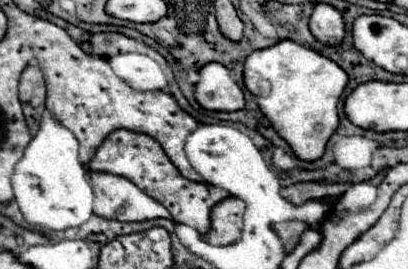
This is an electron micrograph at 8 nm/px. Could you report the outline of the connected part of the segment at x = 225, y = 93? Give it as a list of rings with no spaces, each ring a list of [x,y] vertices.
[[[207,63],[199,75],[201,79],[195,85],[195,99],[201,107],[209,111],[239,111],[245,107],[243,91],[225,65]]]

